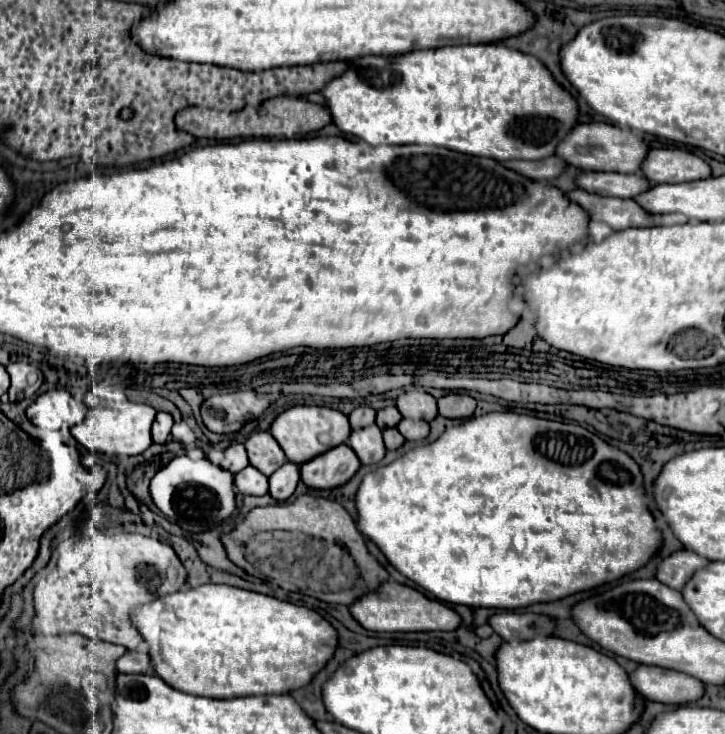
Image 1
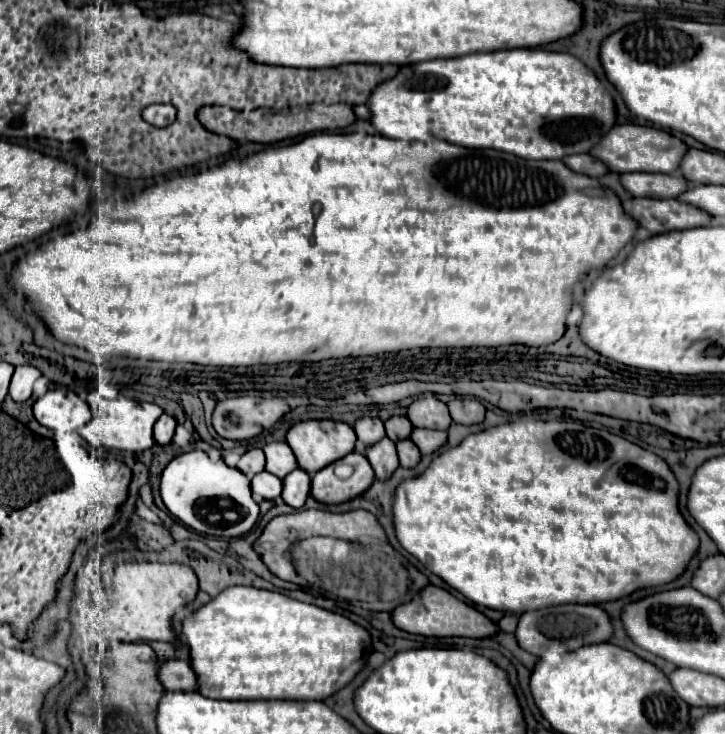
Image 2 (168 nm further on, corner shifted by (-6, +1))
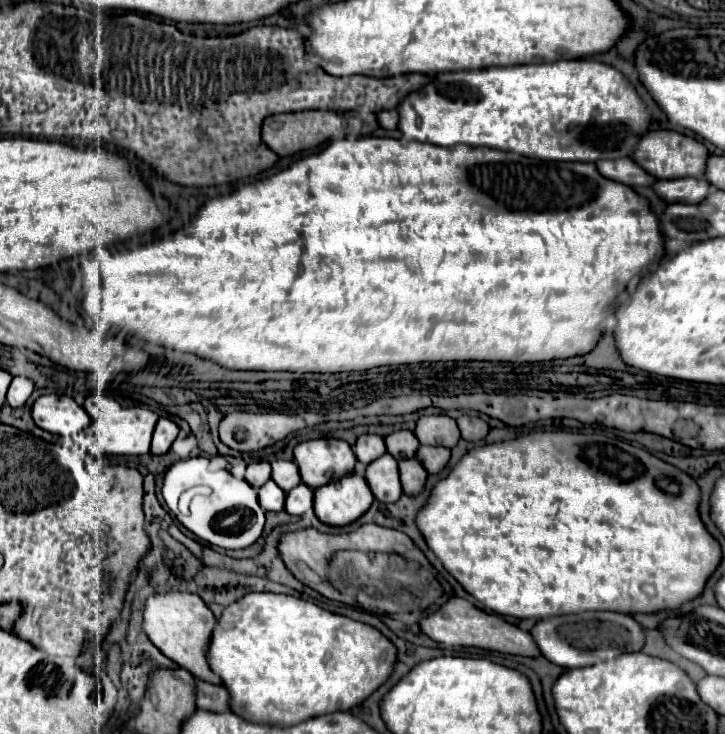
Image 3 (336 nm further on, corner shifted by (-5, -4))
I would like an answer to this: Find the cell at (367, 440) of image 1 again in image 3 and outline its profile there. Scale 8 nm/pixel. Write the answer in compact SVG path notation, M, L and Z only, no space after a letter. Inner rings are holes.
M383 454L379 460L371 462L365 472L365 480L379 502L397 502L401 498L401 482L397 460L391 454Z

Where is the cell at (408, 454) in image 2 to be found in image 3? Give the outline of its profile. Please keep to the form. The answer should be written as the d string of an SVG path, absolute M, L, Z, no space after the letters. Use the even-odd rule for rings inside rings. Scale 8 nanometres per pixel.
M417 458L411 460L401 460L399 462L399 472L401 472L401 484L403 492L407 496L417 496L427 482L427 470L419 464Z

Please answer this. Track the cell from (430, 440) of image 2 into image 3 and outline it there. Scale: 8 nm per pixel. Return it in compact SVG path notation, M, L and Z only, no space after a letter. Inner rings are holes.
M421 446L417 450L417 460L423 464L423 468L429 474L439 474L449 462L449 456L451 456L451 450L443 446Z

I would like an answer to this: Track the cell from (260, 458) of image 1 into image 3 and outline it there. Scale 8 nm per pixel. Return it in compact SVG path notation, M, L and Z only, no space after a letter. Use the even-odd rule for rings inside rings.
M275 460L273 464L273 482L283 490L283 492L291 492L299 482L301 482L301 476L299 476L299 468L295 462L289 462L289 460Z

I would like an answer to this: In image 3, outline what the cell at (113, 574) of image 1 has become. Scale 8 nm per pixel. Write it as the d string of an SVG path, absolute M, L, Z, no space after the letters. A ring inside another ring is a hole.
M169 592L169 594L155 594L145 600L143 630L153 640L153 644L175 664L193 672L195 678L221 686L223 684L221 678L209 668L209 662L207 662L207 650L209 650L215 624L217 620L213 612L207 608L207 604L197 594Z

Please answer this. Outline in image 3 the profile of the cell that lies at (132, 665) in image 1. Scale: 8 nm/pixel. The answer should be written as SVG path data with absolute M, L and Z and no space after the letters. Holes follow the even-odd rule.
M197 680L197 706L211 712L231 712L229 692L223 686L213 686L209 682Z

